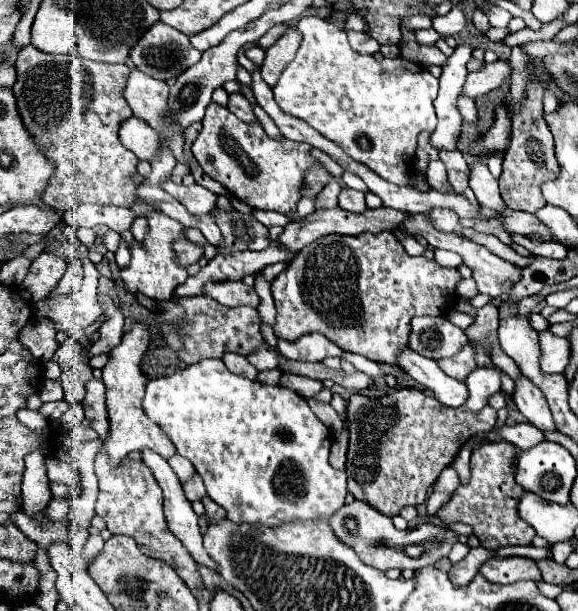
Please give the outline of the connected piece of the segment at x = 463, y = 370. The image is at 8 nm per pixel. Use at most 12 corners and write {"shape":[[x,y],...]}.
{"shape":[[467,342],[437,364],[447,376],[465,382],[477,368],[477,350]]}

